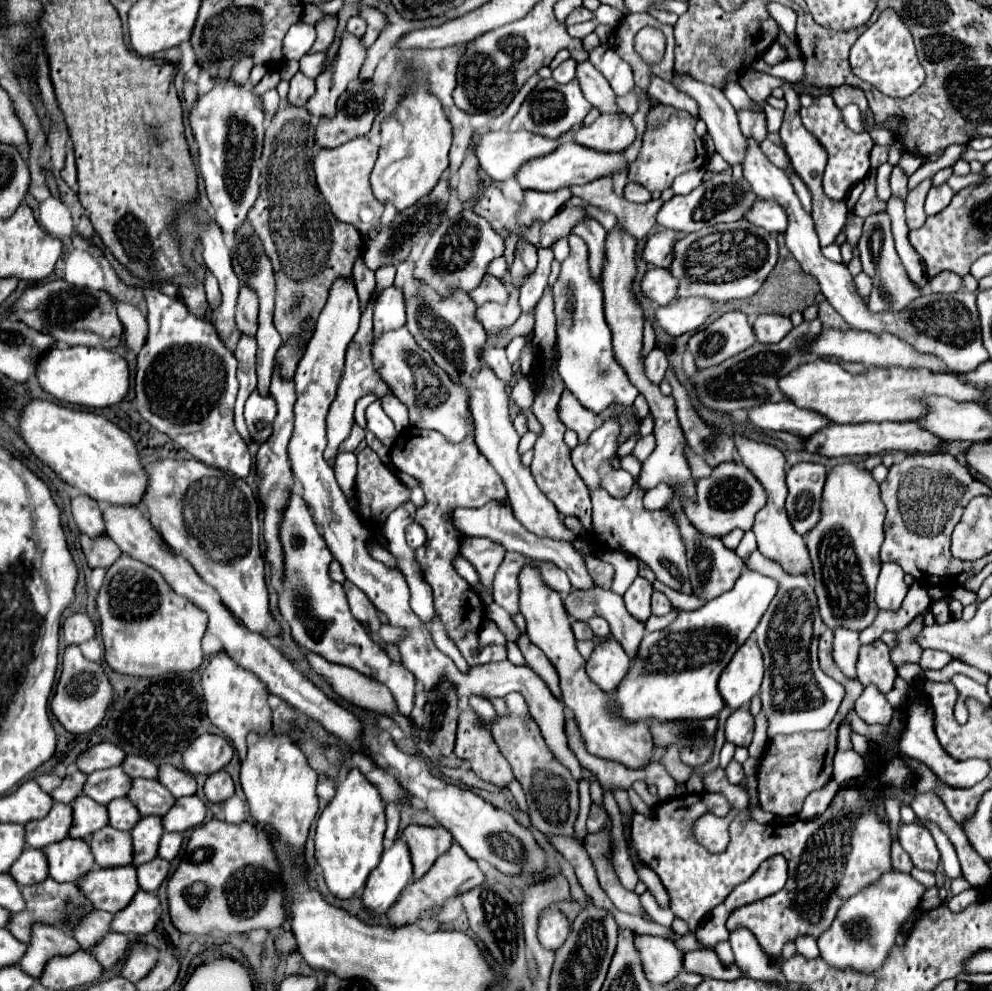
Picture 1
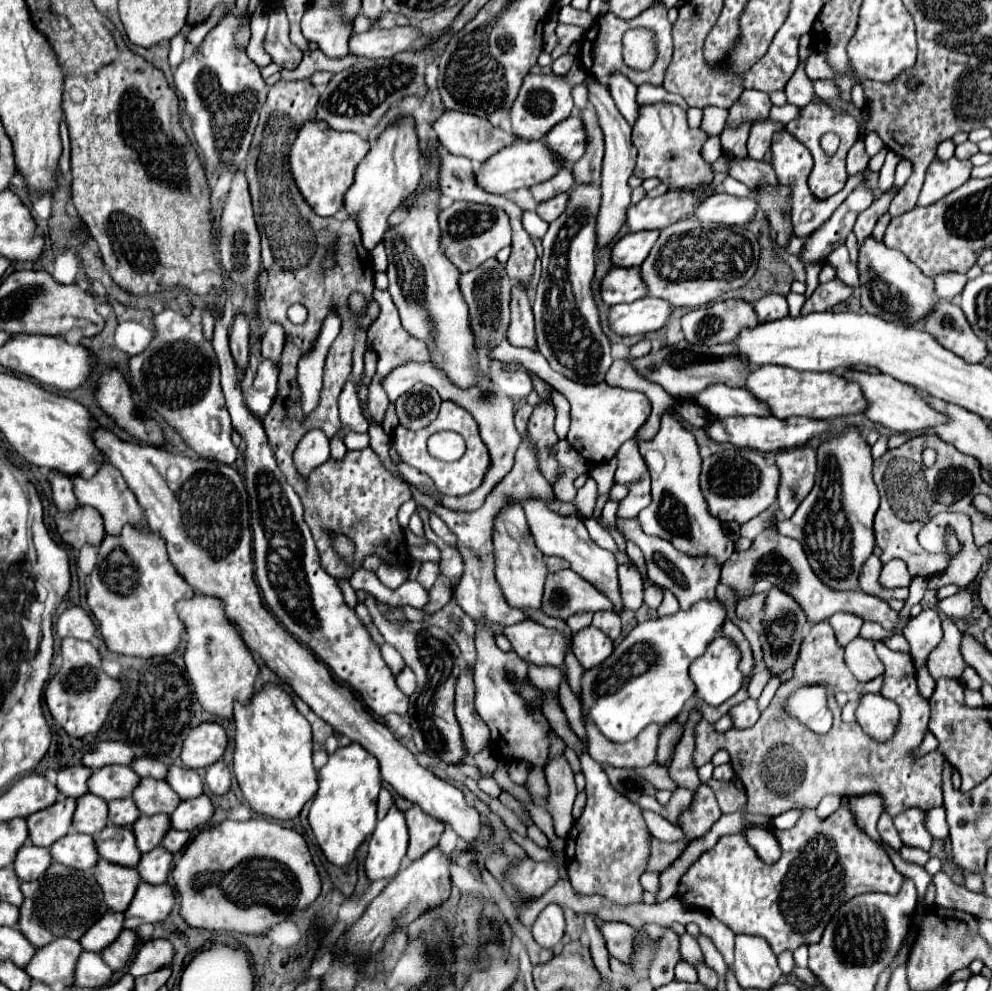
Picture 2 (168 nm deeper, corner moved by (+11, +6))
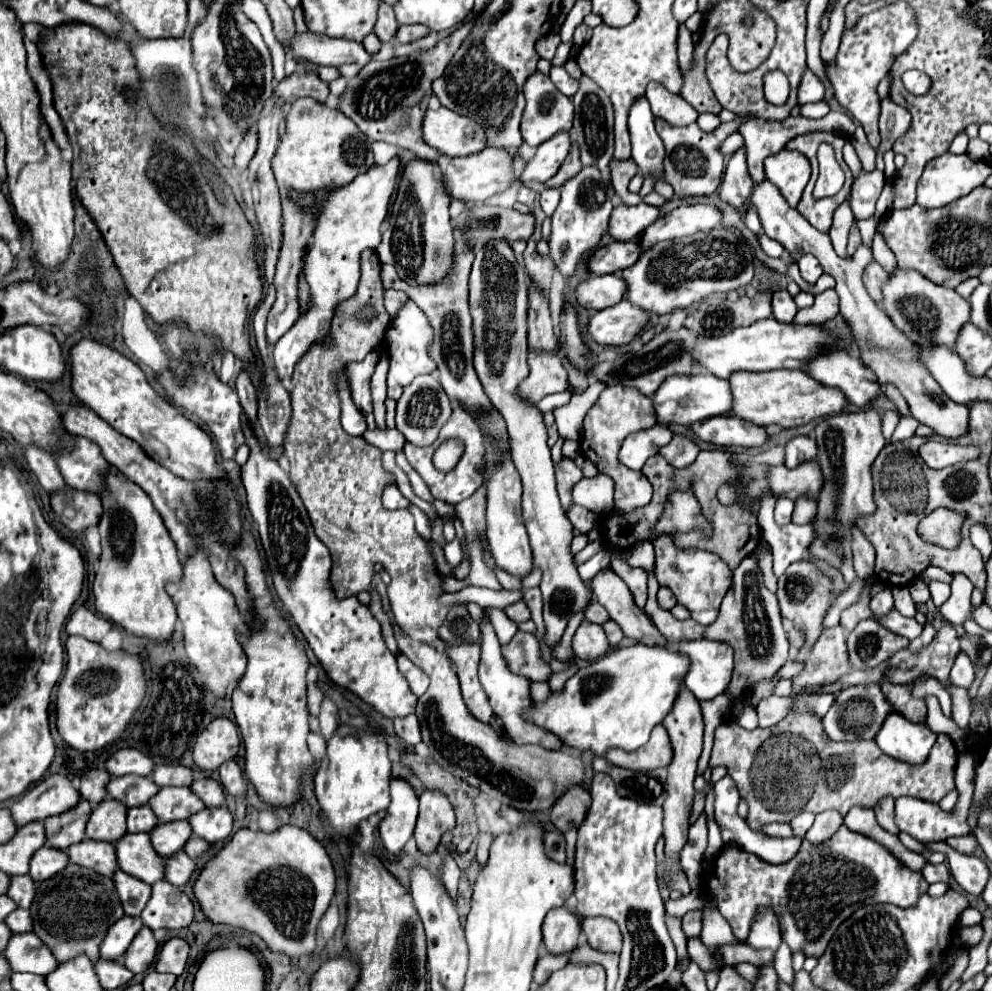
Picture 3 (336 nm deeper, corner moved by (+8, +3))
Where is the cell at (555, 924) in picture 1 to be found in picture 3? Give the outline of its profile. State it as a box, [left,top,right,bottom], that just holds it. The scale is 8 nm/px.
[542,907,580,955]

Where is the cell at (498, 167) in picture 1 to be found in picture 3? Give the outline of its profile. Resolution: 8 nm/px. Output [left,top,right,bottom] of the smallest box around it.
[422,107,486,157]

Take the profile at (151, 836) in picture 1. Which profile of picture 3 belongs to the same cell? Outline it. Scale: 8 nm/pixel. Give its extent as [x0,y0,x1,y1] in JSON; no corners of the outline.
[150,821,192,857]

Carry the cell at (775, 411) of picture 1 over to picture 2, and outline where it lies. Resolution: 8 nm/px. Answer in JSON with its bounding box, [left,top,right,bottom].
[695,384,771,418]

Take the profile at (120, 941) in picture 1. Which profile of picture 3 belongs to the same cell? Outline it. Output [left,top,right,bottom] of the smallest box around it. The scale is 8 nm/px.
[124,927,158,973]

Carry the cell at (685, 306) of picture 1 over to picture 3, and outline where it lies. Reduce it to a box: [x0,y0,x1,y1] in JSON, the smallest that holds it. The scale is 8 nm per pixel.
[586,301,648,347]

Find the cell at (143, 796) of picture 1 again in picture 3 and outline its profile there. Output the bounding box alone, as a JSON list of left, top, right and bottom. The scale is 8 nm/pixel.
[150,787,206,823]

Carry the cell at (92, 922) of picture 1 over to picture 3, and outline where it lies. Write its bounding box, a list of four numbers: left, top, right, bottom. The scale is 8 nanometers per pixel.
[100,915,142,959]

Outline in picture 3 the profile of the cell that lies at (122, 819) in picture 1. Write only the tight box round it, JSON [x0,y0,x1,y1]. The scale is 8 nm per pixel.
[128,805,160,833]

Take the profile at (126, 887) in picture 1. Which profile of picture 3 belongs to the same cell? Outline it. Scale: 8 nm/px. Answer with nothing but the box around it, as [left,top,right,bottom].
[114,869,150,915]

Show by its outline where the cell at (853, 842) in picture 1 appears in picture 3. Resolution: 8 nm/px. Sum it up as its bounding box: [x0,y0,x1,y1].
[704,825,928,957]

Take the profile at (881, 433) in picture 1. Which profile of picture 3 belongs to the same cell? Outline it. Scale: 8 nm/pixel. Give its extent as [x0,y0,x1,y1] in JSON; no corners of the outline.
[690,415,768,447]

